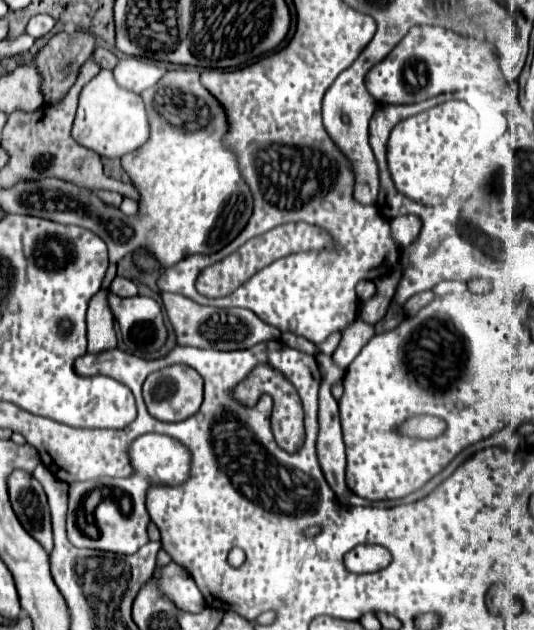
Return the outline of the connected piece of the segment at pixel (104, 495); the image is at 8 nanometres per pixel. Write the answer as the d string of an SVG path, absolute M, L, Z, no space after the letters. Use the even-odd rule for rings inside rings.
M143 434L137 440L141 440L141 460L133 460L133 474L129 478L101 478L69 484L67 536L73 546L135 554L149 542L147 526L151 520L143 506L147 490L151 486L179 486L189 478L191 452L185 444L161 434Z

